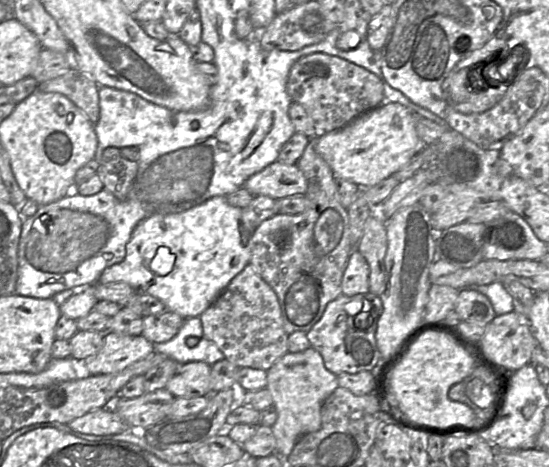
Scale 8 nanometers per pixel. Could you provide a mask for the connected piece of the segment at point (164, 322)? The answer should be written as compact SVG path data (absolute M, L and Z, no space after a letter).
M164 313L143 317L142 336L155 343L164 343L171 340L180 330L185 319L177 313Z

